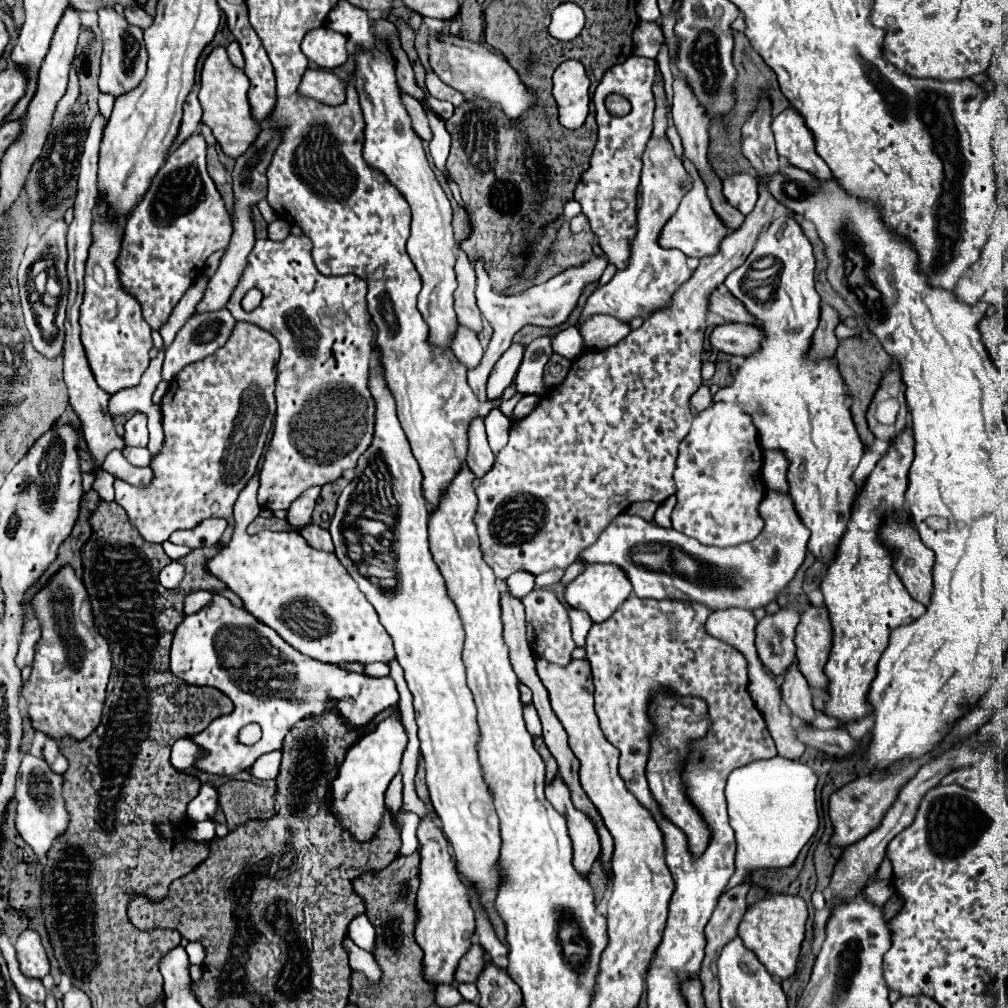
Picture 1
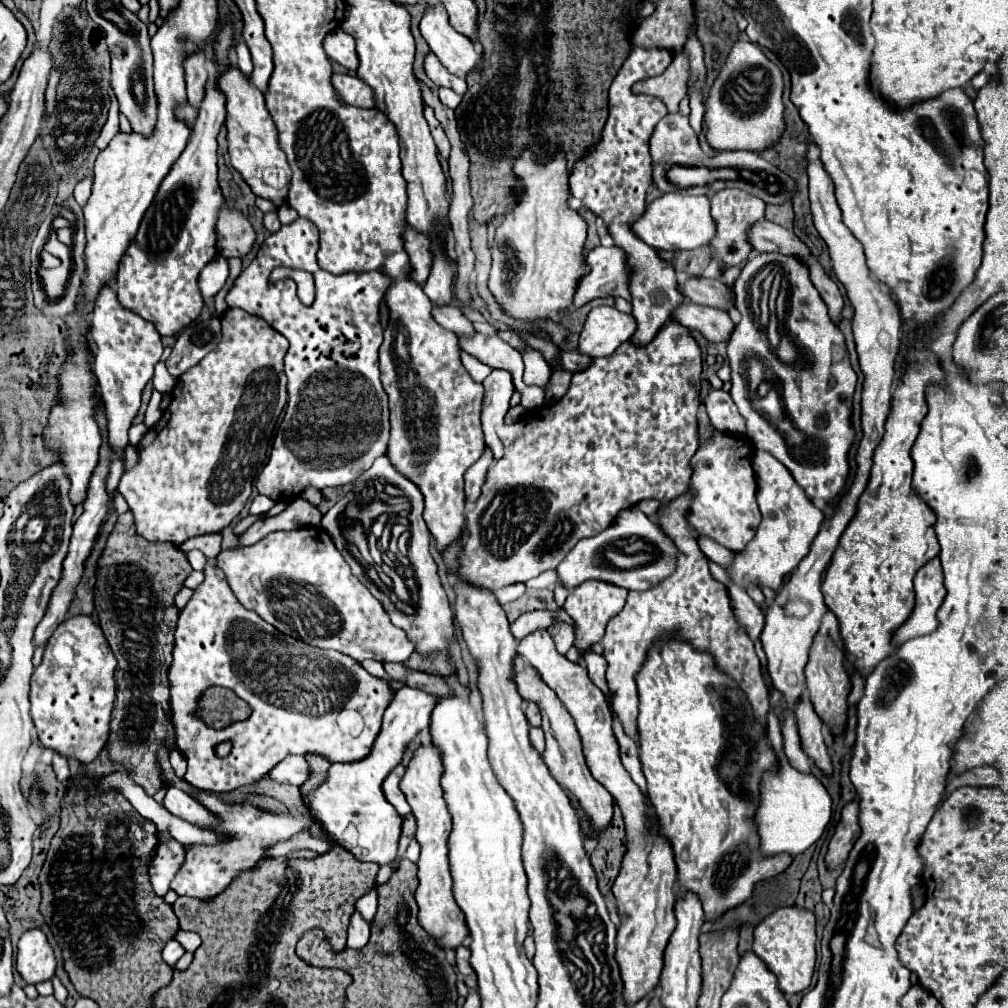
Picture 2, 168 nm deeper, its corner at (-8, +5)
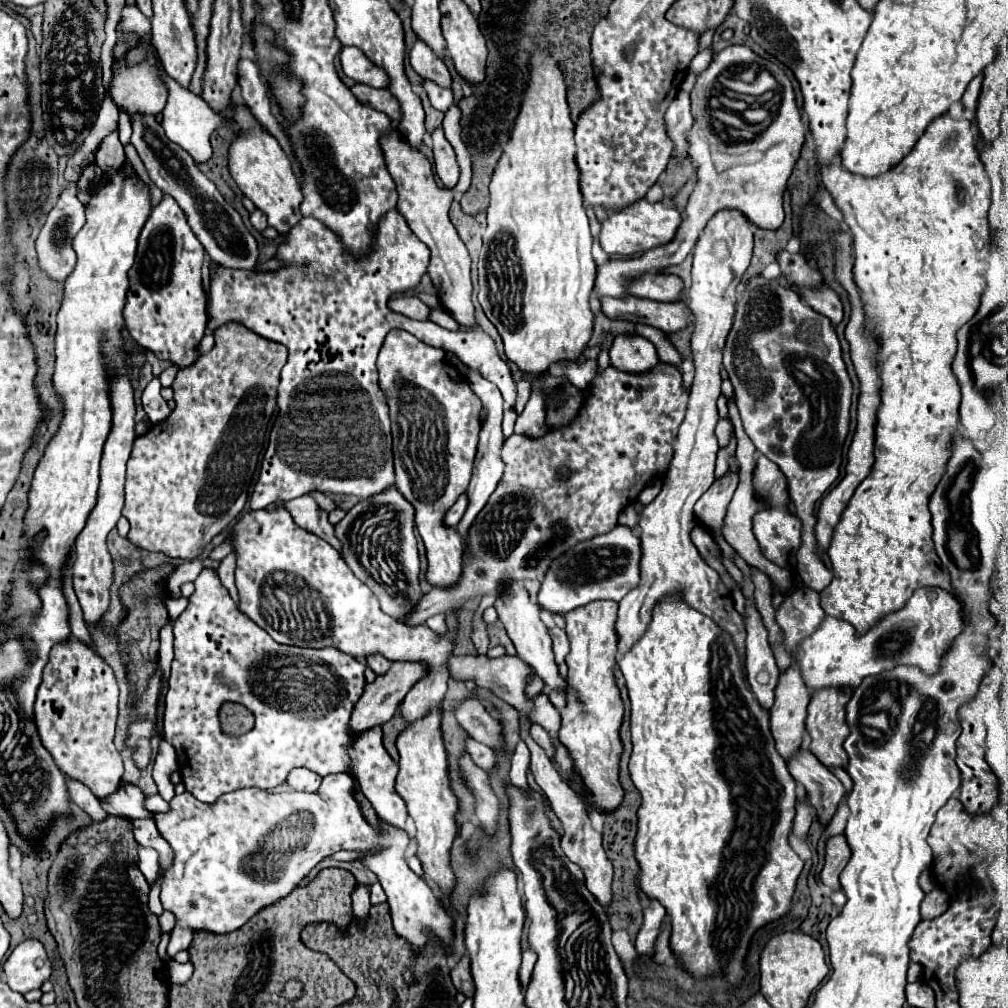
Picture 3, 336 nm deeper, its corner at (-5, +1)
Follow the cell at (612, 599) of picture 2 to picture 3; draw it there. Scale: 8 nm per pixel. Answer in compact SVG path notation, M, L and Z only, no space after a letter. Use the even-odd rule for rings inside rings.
M590 602L588 606L580 606L578 610L564 614L566 634L570 640L570 652L566 656L570 692L566 708L562 710L560 742L568 748L576 774L580 774L586 788L592 790L588 806L602 810L618 808L624 796L618 784L618 760L622 752L618 730L622 724L624 704L612 676L618 640L614 630L616 612L618 602Z

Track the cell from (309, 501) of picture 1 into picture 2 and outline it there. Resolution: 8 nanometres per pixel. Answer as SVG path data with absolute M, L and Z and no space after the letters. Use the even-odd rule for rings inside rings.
M299 496L281 514L267 516L263 520L257 520L251 528L247 528L239 536L237 548L251 546L251 544L259 542L269 532L275 532L275 530L295 530L295 528L303 528L303 526L319 526L321 524L321 518L323 516L321 516L319 508L311 506L307 500L303 500Z

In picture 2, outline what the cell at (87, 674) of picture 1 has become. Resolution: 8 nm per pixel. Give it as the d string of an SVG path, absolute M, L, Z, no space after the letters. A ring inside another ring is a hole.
M75 616L53 632L41 666L31 676L31 718L43 746L81 764L91 764L109 736L111 710L115 702L115 654L91 616Z

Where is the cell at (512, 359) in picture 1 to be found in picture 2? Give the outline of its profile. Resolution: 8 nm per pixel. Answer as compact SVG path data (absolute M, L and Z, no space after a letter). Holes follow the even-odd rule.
M493 370L483 380L483 386L485 386L485 396L483 396L481 424L483 424L483 434L485 434L485 446L493 452L493 458L499 460L503 456L503 444L497 436L497 428L503 424L515 386L507 370L505 372Z

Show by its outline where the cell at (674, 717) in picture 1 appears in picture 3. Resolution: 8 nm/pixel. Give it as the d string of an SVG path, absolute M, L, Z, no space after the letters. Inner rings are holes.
M668 596L668 598L664 598L664 600L656 606L648 630L644 632L644 636L640 638L640 642L638 642L628 654L624 654L622 658L618 658L618 666L620 666L620 670L622 670L624 678L626 678L626 688L628 688L628 696L630 696L630 712L632 712L632 718L630 718L630 732L632 732L630 778L632 778L634 786L636 786L636 788L640 790L640 794L642 794L642 806L640 806L640 810L638 810L638 834L636 834L636 846L634 846L634 856L636 856L636 860L638 860L638 864L640 864L640 888L642 888L642 892L644 892L646 896L656 898L656 900L666 908L666 912L668 912L668 916L670 916L670 920L672 920L670 946L672 946L676 958L678 958L694 976L702 978L702 976L708 976L708 974L712 974L712 972L718 970L718 972L726 974L726 978L728 978L730 984L738 984L738 982L744 978L742 962L744 962L744 956L746 956L746 950L748 950L748 944L750 944L752 934L754 934L760 926L764 926L764 924L768 924L768 922L772 922L772 920L776 920L776 918L780 918L780 916L784 916L784 914L788 912L790 898L792 898L792 892L794 892L794 886L796 886L796 878L800 876L802 866L804 866L804 862L802 862L802 860L794 854L794 850L788 846L788 834L790 834L790 824L792 824L792 818L794 818L794 804L796 804L796 782L792 780L792 776L790 776L790 772L788 772L788 768L786 768L786 760L784 760L784 758L776 752L776 748L774 748L774 738L772 738L770 724L768 724L768 712L758 704L758 700L756 700L756 696L752 694L752 690L748 688L748 684L744 684L742 670L740 670L740 660L738 660L736 648L734 648L734 644L732 644L732 638L730 638L724 630L720 630L708 616L704 616L704 614L700 614L698 610L690 608L688 604L680 602L678 596Z

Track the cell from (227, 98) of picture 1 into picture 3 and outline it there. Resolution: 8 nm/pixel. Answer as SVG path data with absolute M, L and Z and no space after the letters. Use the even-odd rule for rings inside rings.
M236 104L234 122L240 124L240 132L236 134L228 150L230 174L236 180L238 188L244 192L244 196L248 196L268 216L268 224L280 234L286 234L302 218L302 214L298 212L302 192L292 164L278 140L264 126L258 124L246 104Z

